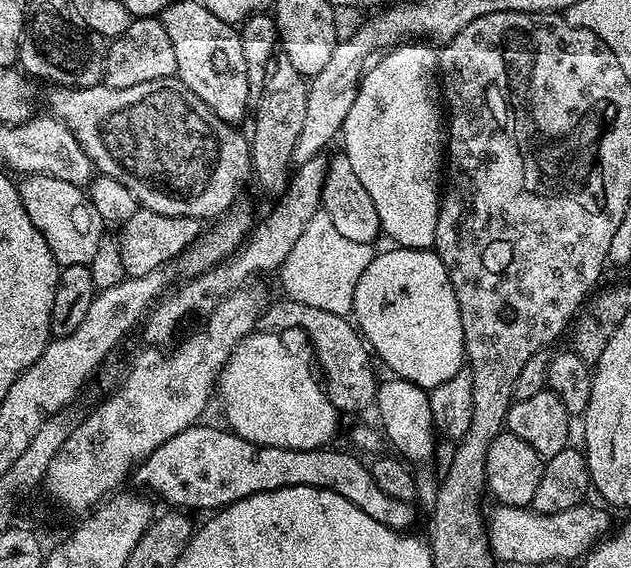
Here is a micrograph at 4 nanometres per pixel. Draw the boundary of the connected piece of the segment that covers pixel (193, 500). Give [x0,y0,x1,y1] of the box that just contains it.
[133,422,417,532]

